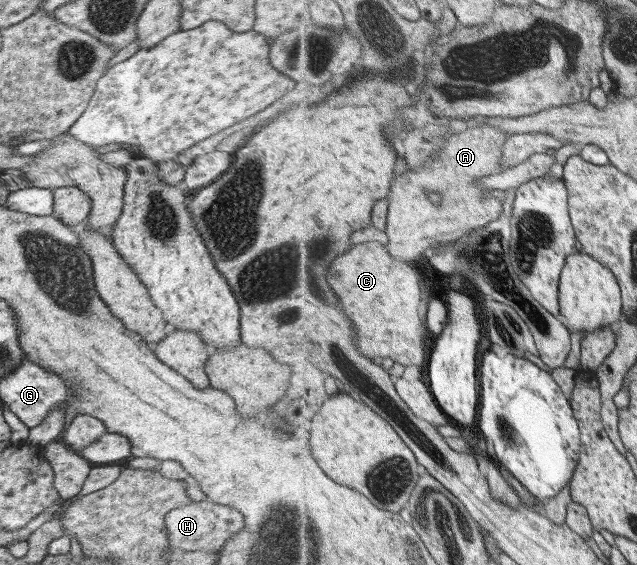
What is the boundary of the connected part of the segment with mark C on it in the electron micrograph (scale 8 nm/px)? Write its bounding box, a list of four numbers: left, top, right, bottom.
[327,242,427,367]

